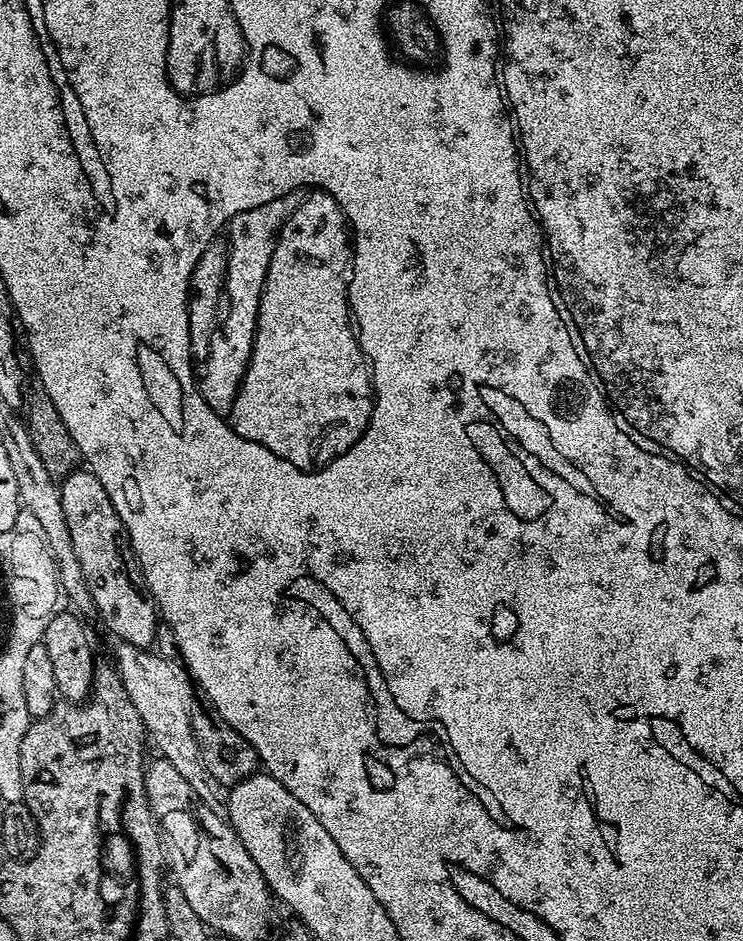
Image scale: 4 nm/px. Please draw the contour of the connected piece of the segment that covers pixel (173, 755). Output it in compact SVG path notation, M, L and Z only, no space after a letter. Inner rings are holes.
M116 640L114 646L115 670L122 678L130 702L134 702L134 710L138 710L142 718L147 739L151 743L153 740L160 751L157 753L168 760L170 766L174 766L174 770L178 770L178 774L190 782L190 786L194 786L194 794L198 794L204 805L210 807L214 814L227 817L228 796L218 787L210 770L206 770L206 762L202 762L202 750L198 750L198 742L190 726L190 706L194 693L188 686L190 677L183 663L162 656L155 650L130 646L130 642Z

